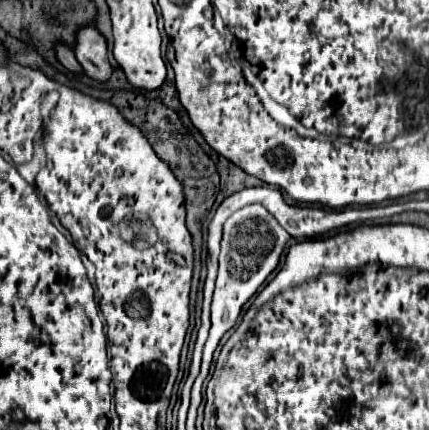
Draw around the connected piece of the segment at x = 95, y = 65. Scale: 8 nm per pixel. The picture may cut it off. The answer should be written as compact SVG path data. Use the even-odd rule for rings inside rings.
M92 25L78 27L76 33L76 47L74 47L76 61L82 65L84 73L98 81L106 81L112 73L106 49L106 37Z

